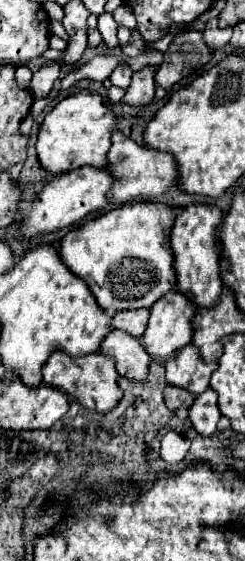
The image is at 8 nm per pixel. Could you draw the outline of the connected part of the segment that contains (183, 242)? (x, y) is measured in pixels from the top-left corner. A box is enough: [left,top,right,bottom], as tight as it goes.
[169,204,223,308]

